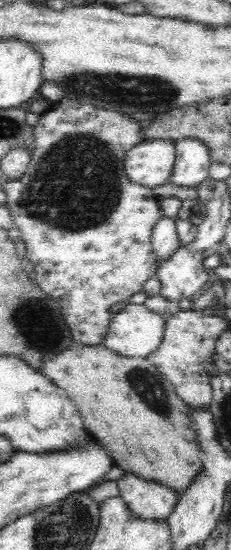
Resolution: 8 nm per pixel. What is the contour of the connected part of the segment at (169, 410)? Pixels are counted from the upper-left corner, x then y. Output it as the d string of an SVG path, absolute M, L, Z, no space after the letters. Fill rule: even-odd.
M102 343L90 347L82 345L76 349L68 349L68 353L60 353L60 357L48 361L42 373L60 389L68 393L68 397L78 405L84 426L97 440L97 443L109 453L113 465L121 467L125 473L132 473L144 480L152 480L156 484L175 491L179 496L186 491L188 485L203 472L204 450L198 441L198 432L192 422L190 410L183 399L178 397L173 385L164 378L155 367L142 357L122 357L106 349Z

